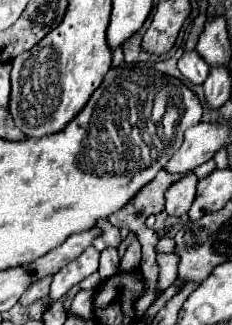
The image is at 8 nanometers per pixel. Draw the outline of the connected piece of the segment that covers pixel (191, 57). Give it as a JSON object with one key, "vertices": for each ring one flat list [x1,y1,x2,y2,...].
{"vertices":[[192,49,192,51,184,51,184,55,178,61,178,69,192,83,204,83,210,67,208,63,204,63,204,59,200,59,200,53]]}

